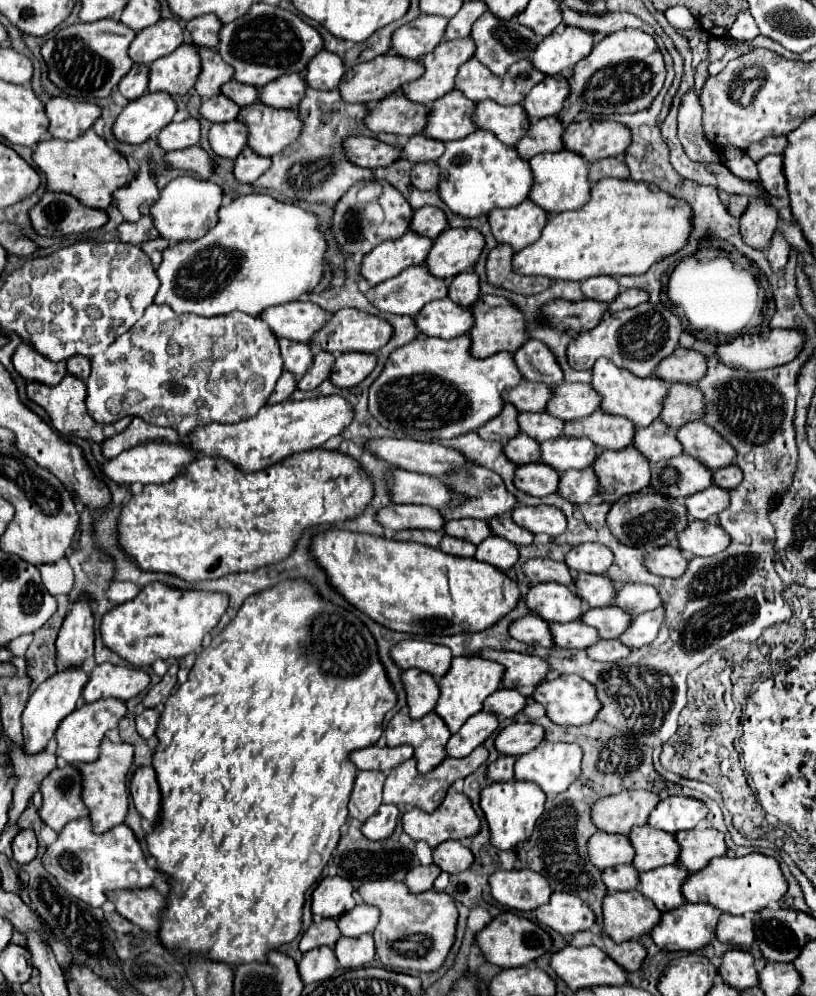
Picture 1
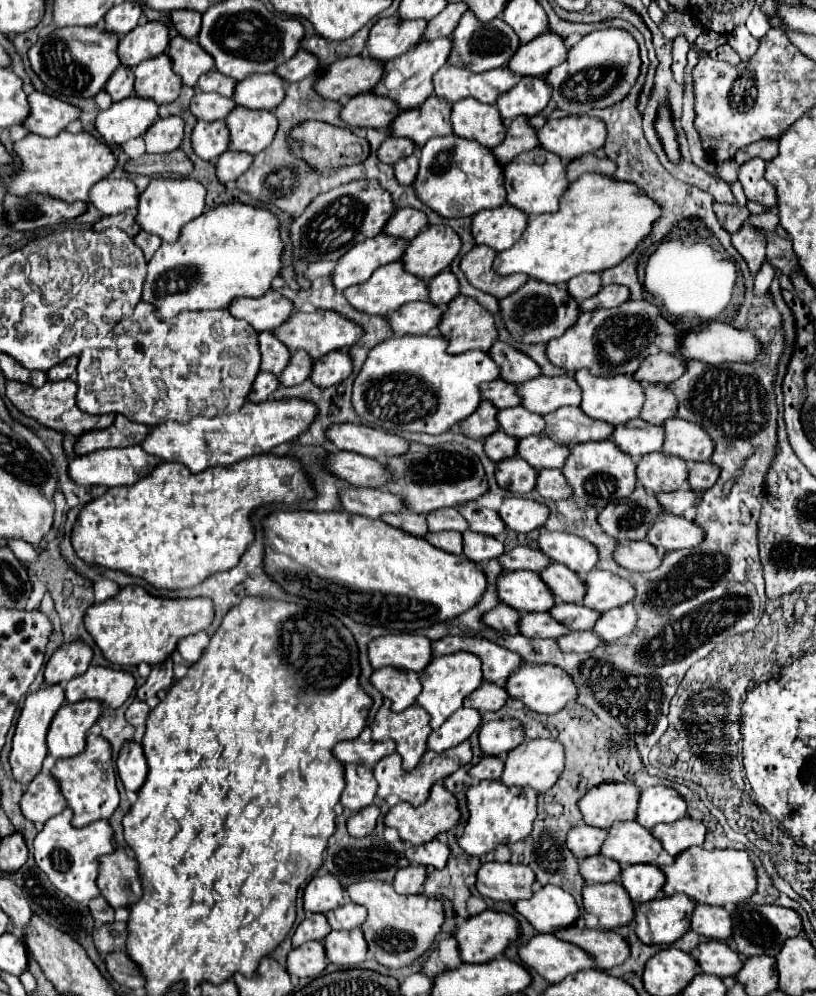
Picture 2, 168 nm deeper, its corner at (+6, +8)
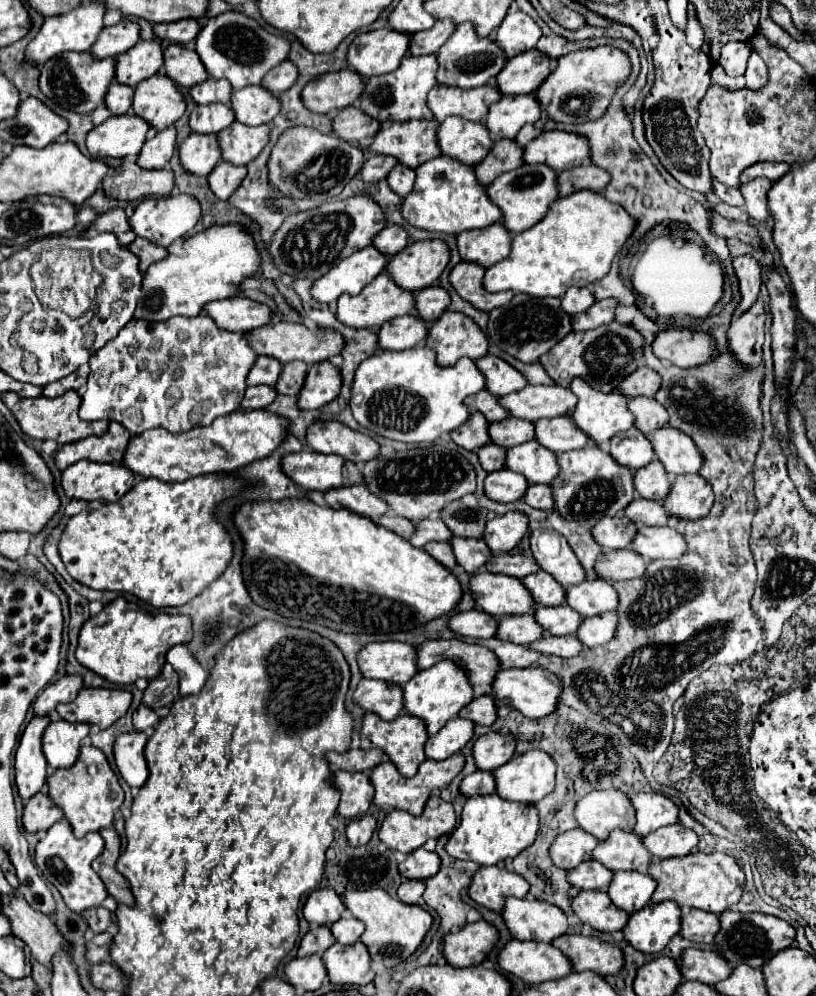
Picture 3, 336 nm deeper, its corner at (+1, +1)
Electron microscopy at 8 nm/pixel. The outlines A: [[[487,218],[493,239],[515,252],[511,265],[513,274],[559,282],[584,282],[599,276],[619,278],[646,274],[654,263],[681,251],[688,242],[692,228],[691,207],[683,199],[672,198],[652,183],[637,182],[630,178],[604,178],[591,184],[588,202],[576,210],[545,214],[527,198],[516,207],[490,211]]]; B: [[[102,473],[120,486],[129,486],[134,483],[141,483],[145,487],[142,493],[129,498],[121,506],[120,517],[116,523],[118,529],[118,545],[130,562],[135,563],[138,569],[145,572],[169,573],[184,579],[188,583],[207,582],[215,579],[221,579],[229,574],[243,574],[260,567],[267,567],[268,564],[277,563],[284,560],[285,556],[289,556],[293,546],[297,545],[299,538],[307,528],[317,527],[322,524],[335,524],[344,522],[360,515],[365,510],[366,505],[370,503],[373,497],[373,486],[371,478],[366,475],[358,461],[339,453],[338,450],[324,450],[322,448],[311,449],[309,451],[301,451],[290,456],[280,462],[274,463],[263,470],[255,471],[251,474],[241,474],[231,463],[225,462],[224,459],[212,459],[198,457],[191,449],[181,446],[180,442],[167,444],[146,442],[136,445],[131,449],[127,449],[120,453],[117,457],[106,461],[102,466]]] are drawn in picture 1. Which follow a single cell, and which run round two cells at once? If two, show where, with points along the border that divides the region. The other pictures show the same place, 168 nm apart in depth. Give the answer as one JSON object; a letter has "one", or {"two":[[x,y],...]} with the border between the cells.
{"A":{"two":[[549,214],[539,237],[515,252]]},"B":{"two":[[198,457],[192,460],[169,482],[145,486]]}}

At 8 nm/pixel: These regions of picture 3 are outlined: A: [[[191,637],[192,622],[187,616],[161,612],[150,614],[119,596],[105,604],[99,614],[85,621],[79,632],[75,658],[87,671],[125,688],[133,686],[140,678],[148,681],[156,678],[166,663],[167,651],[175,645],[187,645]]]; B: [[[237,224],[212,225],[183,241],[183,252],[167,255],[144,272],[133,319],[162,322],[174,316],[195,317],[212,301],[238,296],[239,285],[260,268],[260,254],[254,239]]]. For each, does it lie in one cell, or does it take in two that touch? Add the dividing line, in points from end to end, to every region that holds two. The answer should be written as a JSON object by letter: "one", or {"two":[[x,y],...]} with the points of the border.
{"A":"one","B":"one"}

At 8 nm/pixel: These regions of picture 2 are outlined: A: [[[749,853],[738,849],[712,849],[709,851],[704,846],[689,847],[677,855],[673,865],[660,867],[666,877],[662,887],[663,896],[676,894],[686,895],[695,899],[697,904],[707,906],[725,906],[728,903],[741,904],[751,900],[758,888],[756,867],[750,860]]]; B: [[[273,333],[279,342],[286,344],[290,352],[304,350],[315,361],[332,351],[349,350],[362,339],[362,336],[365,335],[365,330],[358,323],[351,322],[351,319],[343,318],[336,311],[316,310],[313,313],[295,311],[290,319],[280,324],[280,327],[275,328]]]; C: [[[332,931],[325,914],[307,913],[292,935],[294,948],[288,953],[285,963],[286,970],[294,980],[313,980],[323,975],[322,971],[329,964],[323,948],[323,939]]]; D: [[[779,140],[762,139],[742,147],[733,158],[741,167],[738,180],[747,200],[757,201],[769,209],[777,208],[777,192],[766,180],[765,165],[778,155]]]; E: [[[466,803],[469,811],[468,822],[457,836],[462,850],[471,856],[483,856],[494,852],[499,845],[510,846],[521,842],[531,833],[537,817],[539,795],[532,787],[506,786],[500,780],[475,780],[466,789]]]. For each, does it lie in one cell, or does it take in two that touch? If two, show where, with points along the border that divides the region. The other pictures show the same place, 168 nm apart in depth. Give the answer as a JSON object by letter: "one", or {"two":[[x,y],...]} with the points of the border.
{"A":"one","B":"one","C":{"two":[[322,942],[320,940],[309,940],[294,948]]},"D":{"two":[[767,161],[761,157],[752,157],[741,166]]},"E":"one"}

